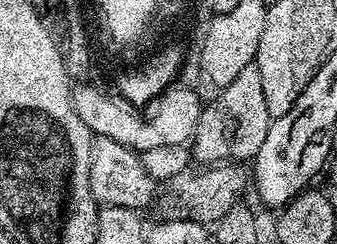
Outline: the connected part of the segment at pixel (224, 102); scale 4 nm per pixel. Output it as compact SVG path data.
M251 64L249 67L245 67L245 71L241 71L241 75L237 75L237 79L233 79L233 83L222 86L216 93L219 94L212 101L208 100L204 104L203 114L197 125L193 138L194 160L203 161L199 163L209 166L217 165L221 161L242 162L246 159L253 159L257 155L261 143L265 143L265 135L273 120L269 115L269 107L265 107L265 94L261 88L261 71L257 71L257 67Z

